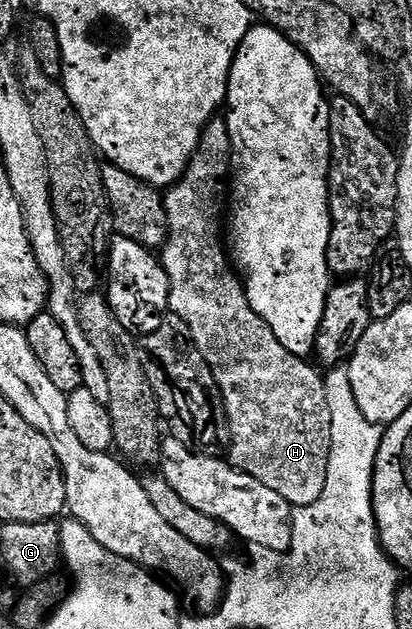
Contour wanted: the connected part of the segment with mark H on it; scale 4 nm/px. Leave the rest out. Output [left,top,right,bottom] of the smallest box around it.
[159,116,331,506]

